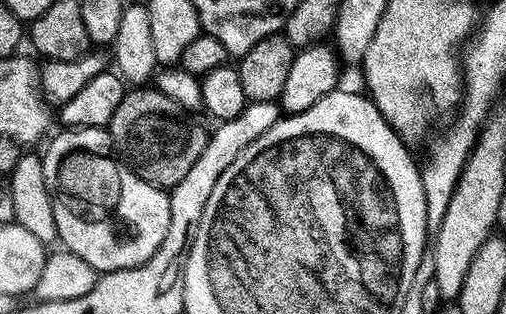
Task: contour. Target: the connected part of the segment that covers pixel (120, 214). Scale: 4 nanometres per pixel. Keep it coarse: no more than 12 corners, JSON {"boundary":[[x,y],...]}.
{"boundary":[[108,129],[48,139],[60,245],[98,272],[159,249],[169,194]]}

